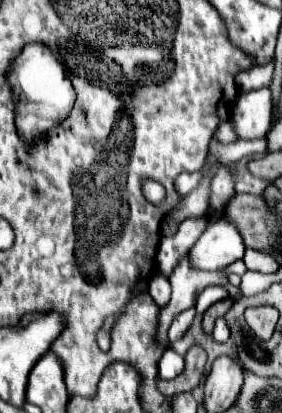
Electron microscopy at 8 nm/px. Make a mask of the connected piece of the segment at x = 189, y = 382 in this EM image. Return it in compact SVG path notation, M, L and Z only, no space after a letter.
M192 347L186 353L186 367L184 371L170 381L158 379L158 391L166 397L178 393L178 391L192 391L196 385L200 385L204 377L204 367L206 367L206 353L202 347Z

